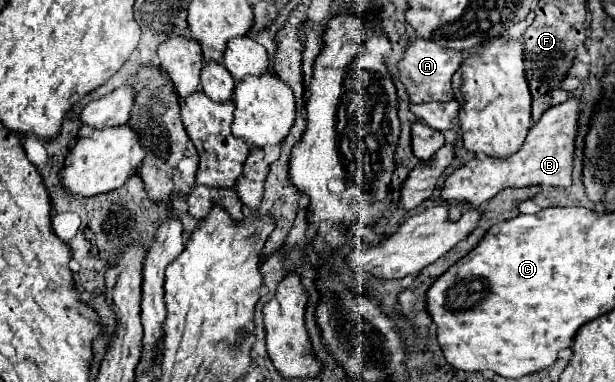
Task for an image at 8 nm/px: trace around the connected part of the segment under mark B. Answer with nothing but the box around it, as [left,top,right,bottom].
[440,100,578,220]

